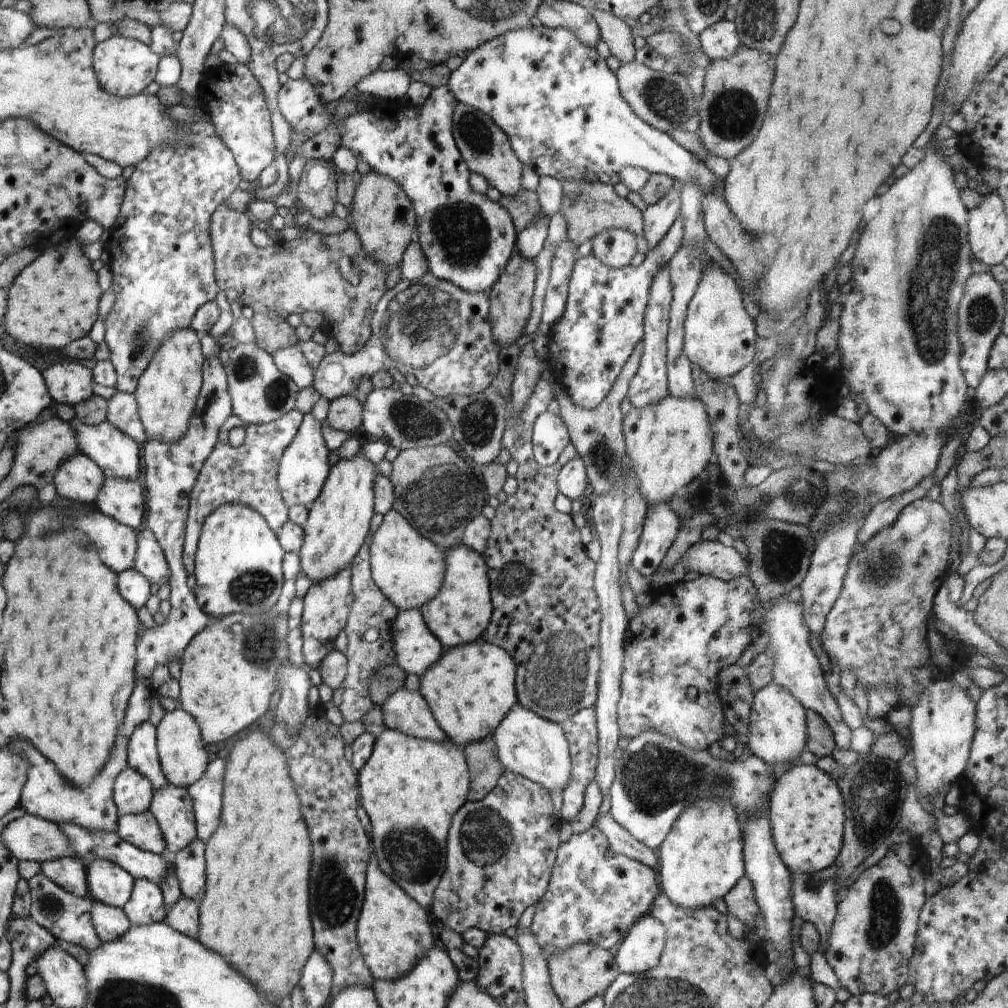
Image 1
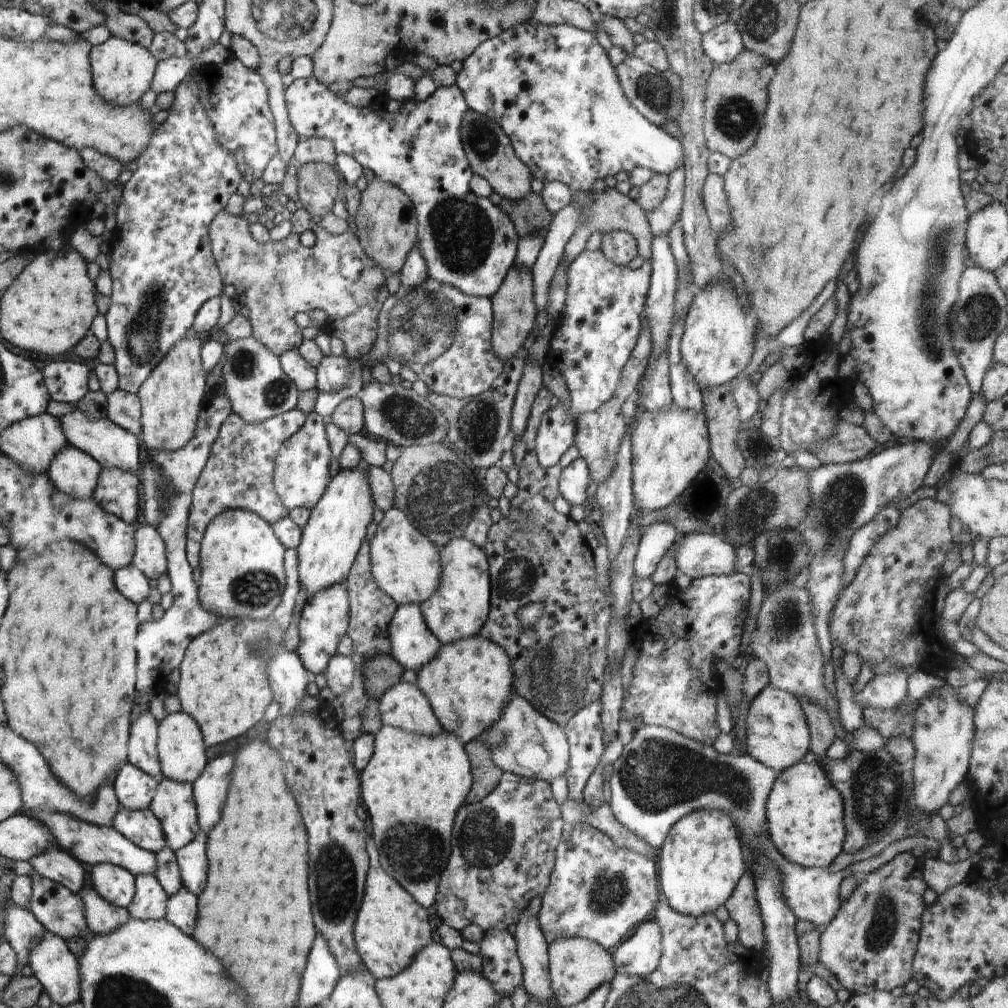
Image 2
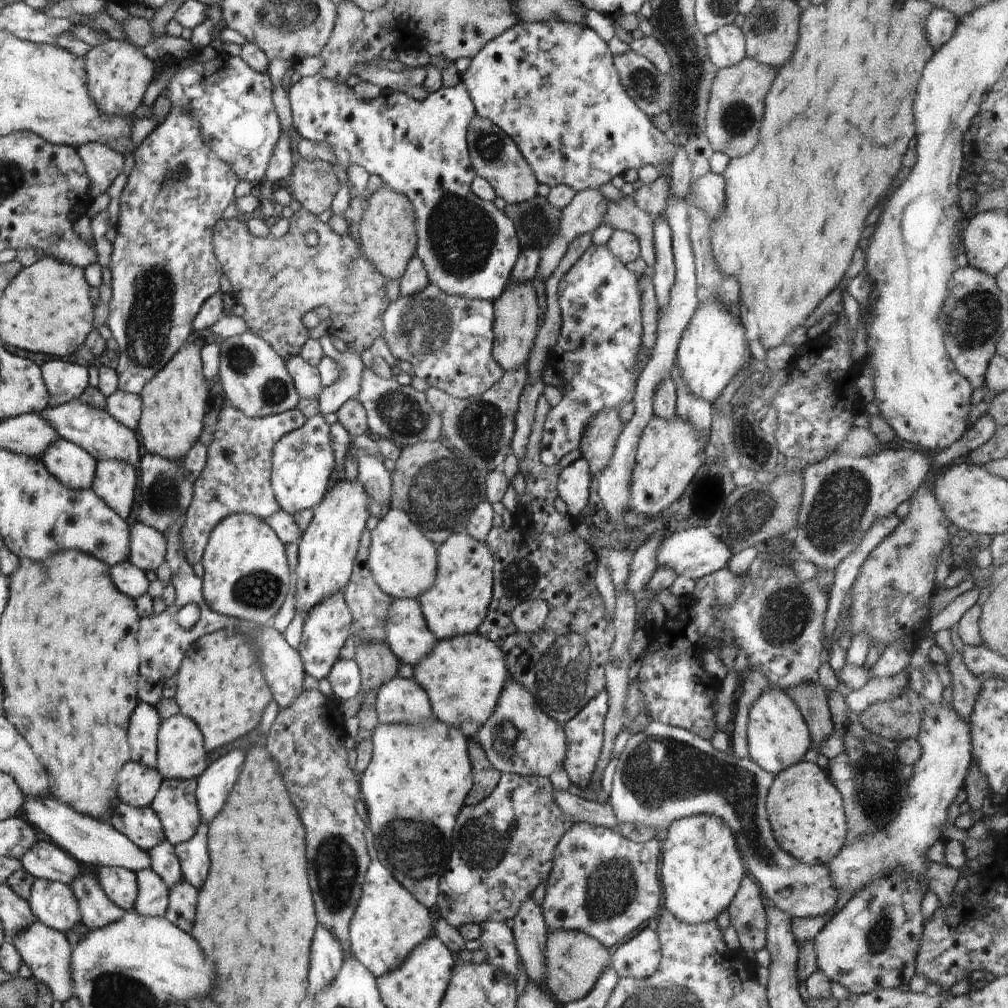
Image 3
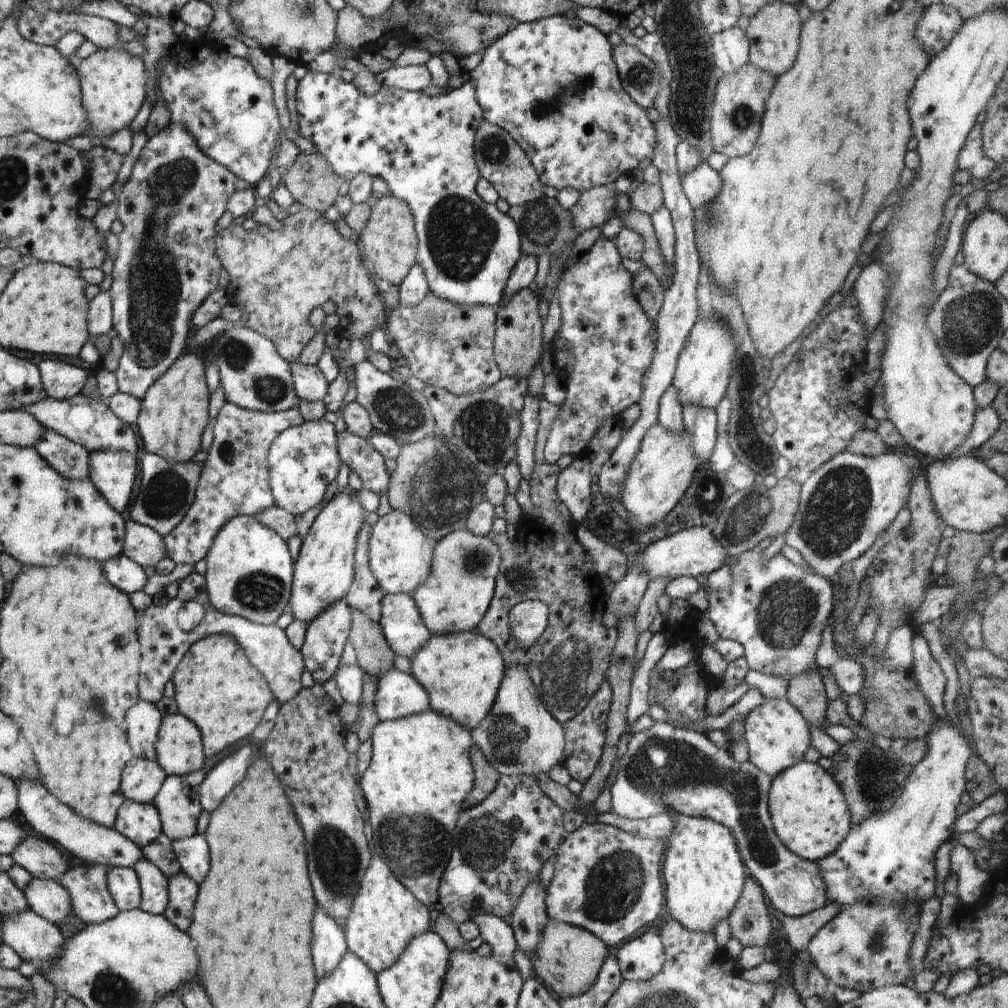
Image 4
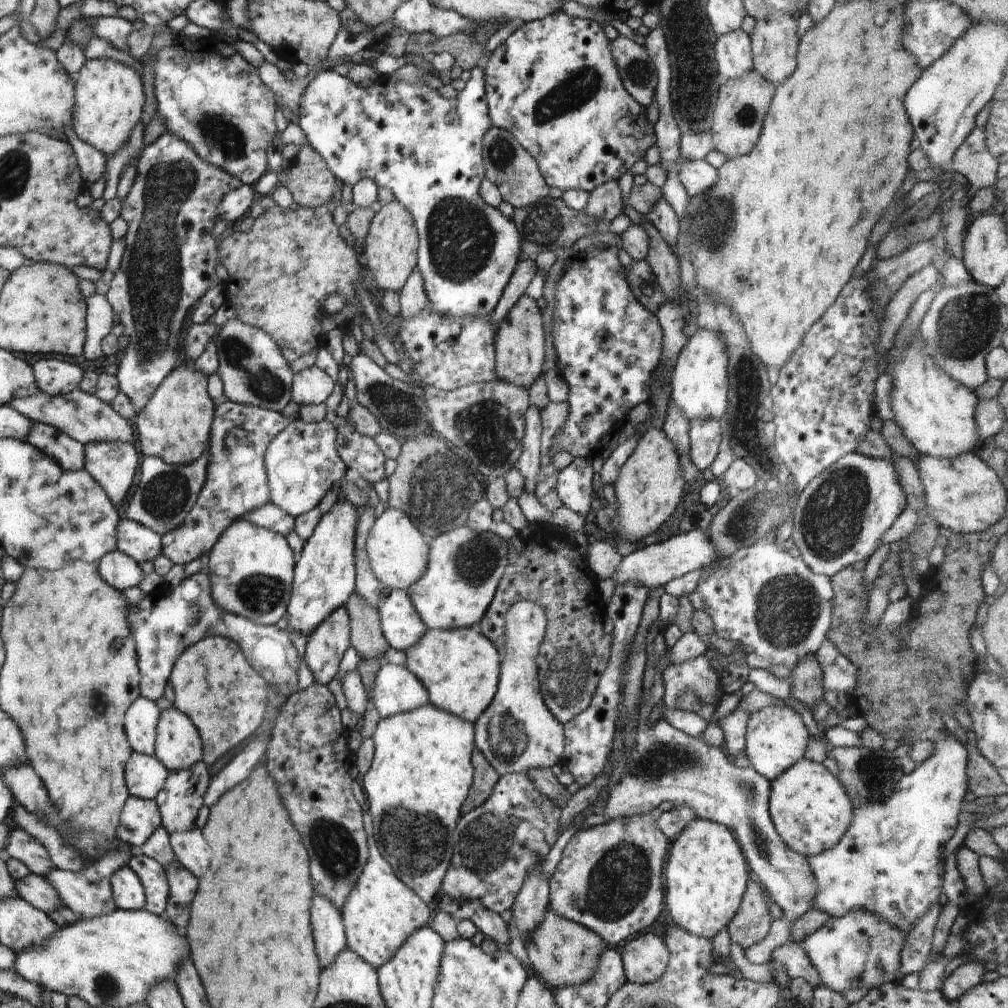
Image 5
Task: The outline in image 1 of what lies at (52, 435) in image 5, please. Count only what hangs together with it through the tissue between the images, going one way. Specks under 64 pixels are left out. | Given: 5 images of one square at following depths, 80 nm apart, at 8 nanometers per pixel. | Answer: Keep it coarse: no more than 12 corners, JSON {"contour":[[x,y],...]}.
{"contour":[[78,453],[58,467],[61,498],[93,507],[104,470]]}

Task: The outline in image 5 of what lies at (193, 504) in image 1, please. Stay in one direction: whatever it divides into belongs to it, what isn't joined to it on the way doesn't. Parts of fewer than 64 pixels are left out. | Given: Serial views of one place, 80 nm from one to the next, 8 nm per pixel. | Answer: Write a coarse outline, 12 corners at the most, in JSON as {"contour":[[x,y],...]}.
{"contour":[[215,409],[206,480],[161,554],[186,564],[271,502],[265,452],[291,422]]}

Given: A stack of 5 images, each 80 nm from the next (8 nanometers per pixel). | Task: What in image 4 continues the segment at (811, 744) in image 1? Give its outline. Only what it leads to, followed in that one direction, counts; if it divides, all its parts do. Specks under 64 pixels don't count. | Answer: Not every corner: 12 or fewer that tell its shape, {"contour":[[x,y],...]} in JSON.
{"contour":[[819,667],[789,680],[786,698],[809,725],[827,730]]}

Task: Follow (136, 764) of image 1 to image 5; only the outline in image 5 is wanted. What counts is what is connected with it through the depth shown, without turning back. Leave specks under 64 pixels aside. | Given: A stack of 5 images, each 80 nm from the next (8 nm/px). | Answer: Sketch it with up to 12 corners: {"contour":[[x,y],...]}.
{"contour":[[144,697],[126,728],[134,753],[155,756],[158,705]]}

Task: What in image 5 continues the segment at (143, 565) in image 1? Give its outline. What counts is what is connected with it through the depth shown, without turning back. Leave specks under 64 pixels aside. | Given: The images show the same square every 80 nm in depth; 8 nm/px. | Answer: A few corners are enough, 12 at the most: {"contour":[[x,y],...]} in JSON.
{"contour":[[123,518],[117,550],[138,564],[161,554],[161,536]]}

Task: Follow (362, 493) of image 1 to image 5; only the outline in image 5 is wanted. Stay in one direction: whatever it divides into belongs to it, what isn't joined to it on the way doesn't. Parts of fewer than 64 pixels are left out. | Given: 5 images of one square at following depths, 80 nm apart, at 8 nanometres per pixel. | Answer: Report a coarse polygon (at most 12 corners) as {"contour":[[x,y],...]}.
{"contour":[[358,506],[322,515],[286,615],[309,635],[355,592]]}

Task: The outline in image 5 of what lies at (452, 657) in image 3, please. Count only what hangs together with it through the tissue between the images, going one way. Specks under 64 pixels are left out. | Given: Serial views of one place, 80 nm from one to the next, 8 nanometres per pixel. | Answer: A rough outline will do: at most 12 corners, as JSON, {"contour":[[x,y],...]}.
{"contour":[[477,627],[427,629],[404,666],[474,724],[502,654]]}

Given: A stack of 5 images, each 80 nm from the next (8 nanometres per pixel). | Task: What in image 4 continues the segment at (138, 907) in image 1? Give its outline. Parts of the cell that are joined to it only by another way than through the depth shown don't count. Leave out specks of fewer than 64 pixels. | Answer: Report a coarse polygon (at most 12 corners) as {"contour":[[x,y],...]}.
{"contour":[[148,859],[133,868],[140,877],[140,908],[163,915],[167,878]]}

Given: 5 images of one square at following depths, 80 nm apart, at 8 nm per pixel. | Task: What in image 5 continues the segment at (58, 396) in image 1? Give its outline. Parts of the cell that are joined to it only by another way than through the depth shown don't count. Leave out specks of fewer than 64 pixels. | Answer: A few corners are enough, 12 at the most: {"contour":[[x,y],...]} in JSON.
{"contour":[[56,358],[33,367],[40,392],[74,392],[85,374],[80,366]]}

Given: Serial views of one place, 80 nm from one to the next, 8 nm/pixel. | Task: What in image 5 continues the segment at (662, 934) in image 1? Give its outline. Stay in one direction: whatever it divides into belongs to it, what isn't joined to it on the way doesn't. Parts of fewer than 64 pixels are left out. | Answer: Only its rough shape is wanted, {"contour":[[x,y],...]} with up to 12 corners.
{"contour":[[646,933],[624,945],[628,981],[650,984],[666,970],[663,936]]}

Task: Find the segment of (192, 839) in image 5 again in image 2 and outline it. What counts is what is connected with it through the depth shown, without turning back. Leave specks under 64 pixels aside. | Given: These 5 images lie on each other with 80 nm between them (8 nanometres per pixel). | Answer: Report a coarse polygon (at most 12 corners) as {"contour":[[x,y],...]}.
{"contour":[[206,834],[175,855],[183,886],[196,896],[206,888]]}

